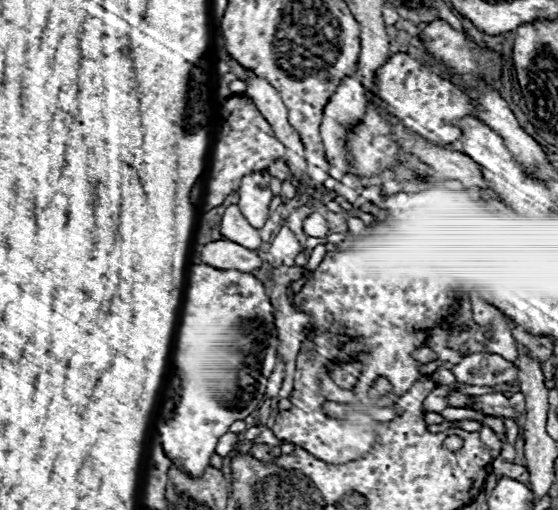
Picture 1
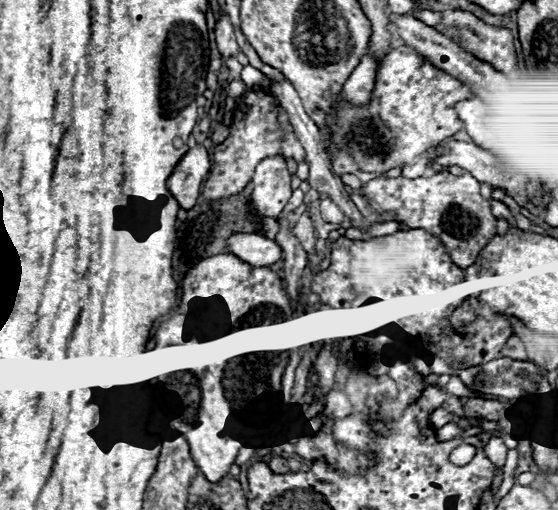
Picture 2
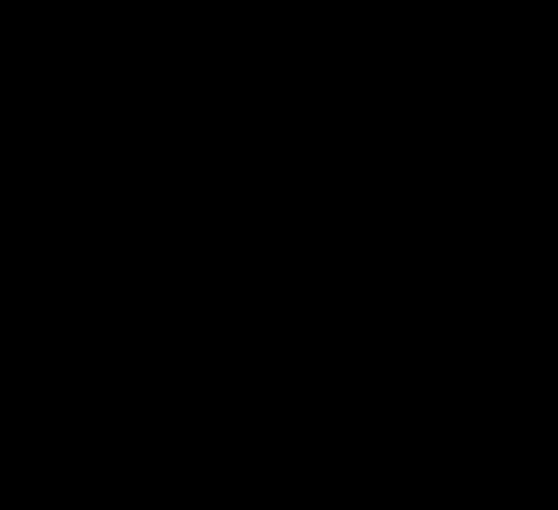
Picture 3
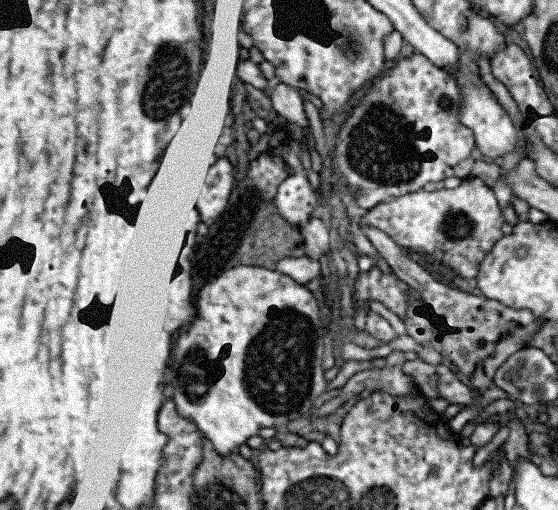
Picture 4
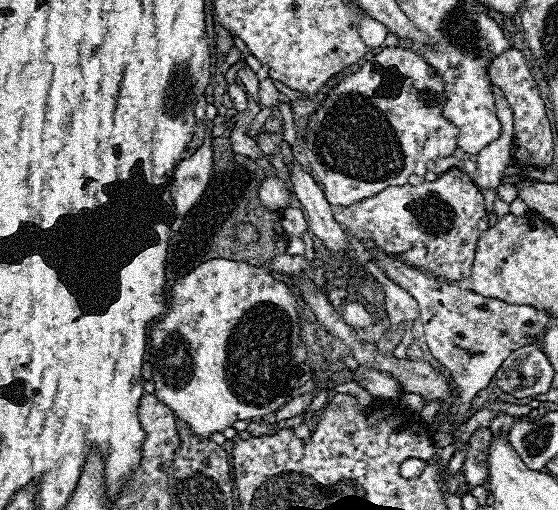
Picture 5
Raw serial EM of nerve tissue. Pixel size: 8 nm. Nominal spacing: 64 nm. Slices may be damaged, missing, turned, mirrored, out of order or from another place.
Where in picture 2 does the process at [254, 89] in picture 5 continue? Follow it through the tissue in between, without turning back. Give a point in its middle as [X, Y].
[227, 46]

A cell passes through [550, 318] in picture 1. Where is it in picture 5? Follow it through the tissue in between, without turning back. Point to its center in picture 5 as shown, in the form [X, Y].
[521, 261]

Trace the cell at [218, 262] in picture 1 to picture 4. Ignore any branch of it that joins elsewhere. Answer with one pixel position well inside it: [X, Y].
[303, 270]

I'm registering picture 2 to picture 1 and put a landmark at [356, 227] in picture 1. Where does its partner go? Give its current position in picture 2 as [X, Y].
[369, 214]

